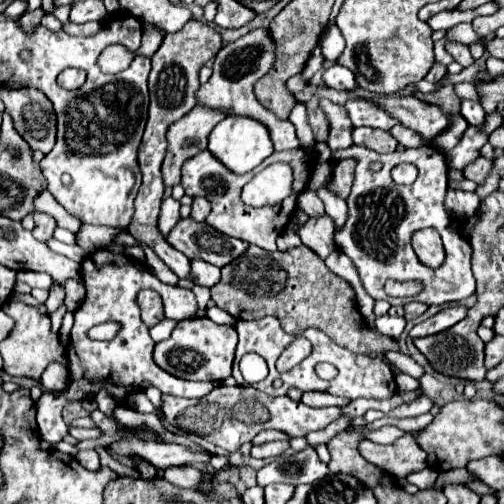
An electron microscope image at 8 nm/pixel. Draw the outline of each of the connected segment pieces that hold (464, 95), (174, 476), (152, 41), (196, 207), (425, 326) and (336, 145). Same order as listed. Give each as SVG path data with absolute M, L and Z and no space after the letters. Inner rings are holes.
M458 82L458 84L454 84L454 88L456 88L456 96L459 96L461 99L478 100L478 94L476 94L472 84ZM458 90L461 90L461 92L458 92Z
M172 466L164 470L164 478L178 488L194 490L200 486L200 482L204 482L204 472L194 466Z
M146 30L142 34L142 46L138 50L138 54L144 54L144 56L152 56L158 46L160 46L160 40L162 40L162 34L158 30Z
M194 198L194 204L192 204L192 218L196 222L202 222L208 214L212 212L212 204L204 198Z
M448 306L444 310L440 310L438 314L418 322L412 330L410 330L410 336L412 338L422 338L422 336L432 336L432 334L438 334L442 330L448 330L450 326L458 324L464 316L466 316L466 306Z
M324 98L320 100L320 108L324 110L324 114L328 118L328 140L326 140L326 144L332 150L350 148L352 146L352 136L350 136L352 134L352 122L348 120L344 108Z

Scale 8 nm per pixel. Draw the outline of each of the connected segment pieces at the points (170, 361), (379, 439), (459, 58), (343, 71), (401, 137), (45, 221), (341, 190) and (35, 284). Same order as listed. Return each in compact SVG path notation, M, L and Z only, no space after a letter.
M190 318L176 324L172 336L154 348L154 362L168 374L184 380L210 380L220 382L232 374L236 350L236 328L220 326L210 318Z
M384 426L378 430L366 432L365 438L378 444L391 444L395 442L404 432L393 426Z
M448 42L446 50L453 57L453 59L460 63L464 68L474 63L474 58L470 56L470 50L466 44L458 44L458 42Z
M334 64L332 68L324 70L322 80L324 80L324 84L330 86L330 88L342 88L342 90L354 90L354 88L356 88L354 74L352 74L348 68L340 66L340 64Z
M394 126L392 130L390 130L390 134L398 140L398 144L402 144L404 148L418 148L418 146L424 146L424 142L422 142L422 138L420 138L420 134L416 134L414 130L410 130L410 128L406 128L406 126Z
M36 212L34 214L34 230L32 234L40 240L40 242L46 242L52 234L54 234L54 228L56 228L56 220L50 216L50 214L44 214L44 212Z
M354 158L340 160L334 166L332 190L338 192L342 198L348 198L348 194L350 194L350 186L352 186L352 180L354 180L354 168L356 168L356 160Z
M26 270L26 272L18 272L16 278L20 282L30 284L32 288L40 288L40 286L42 288L50 288L52 286L52 276L50 274L44 274L44 272L30 272L30 270Z

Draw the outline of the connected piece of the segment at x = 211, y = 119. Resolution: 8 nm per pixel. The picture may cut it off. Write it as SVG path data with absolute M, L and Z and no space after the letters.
M194 106L184 118L168 128L168 150L162 162L162 178L166 188L174 188L176 184L180 184L182 164L194 154L206 150L208 134L222 118L224 114L218 114L204 106Z

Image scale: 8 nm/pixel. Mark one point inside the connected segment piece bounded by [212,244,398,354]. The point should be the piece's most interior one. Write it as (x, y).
(295, 286)

